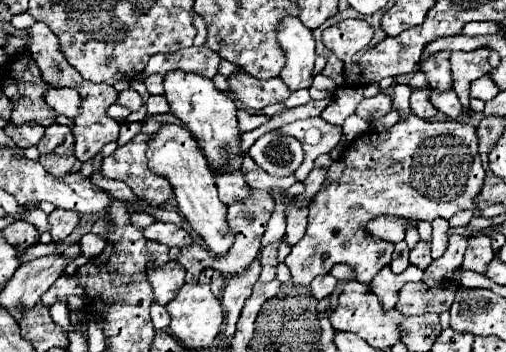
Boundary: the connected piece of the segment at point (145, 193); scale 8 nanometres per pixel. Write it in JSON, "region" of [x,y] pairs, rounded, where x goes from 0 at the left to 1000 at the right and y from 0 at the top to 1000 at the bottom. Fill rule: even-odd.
{"region":[[[291,378],[267,384],[243,418],[231,418],[227,435],[208,446],[204,497],[211,509],[247,514],[271,560],[291,571],[298,588],[318,588],[330,565],[342,560],[338,520],[294,486],[291,474],[291,406],[298,389]]]}

